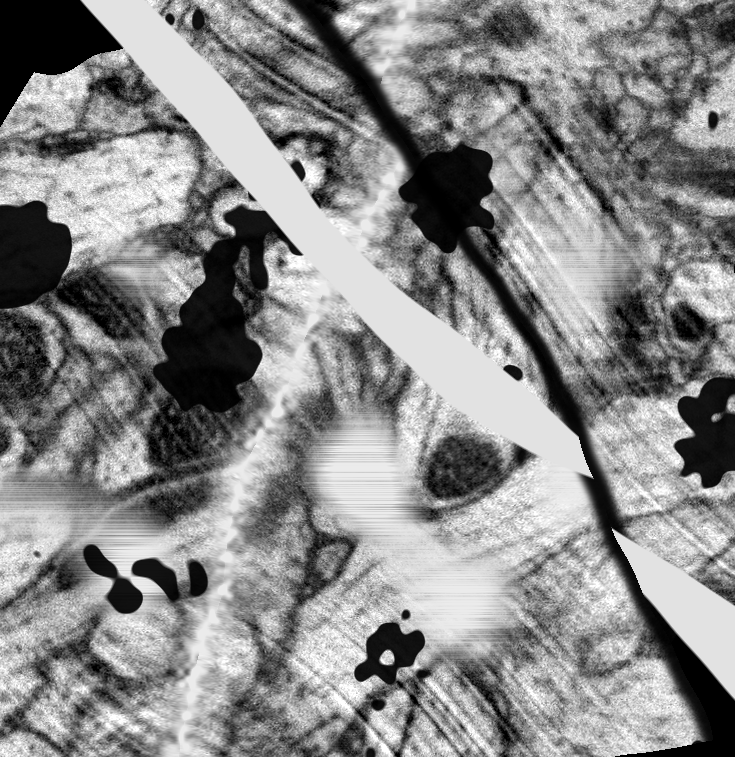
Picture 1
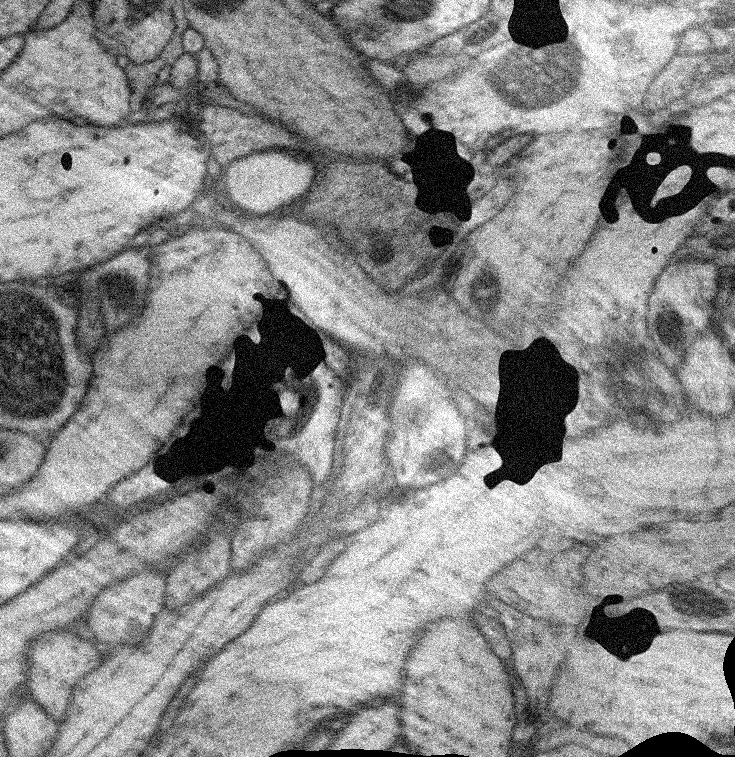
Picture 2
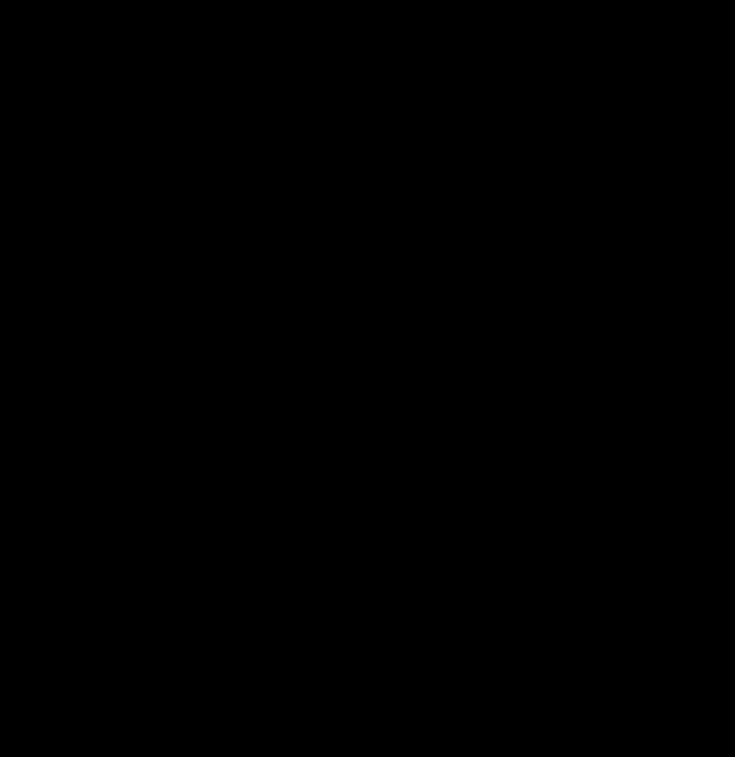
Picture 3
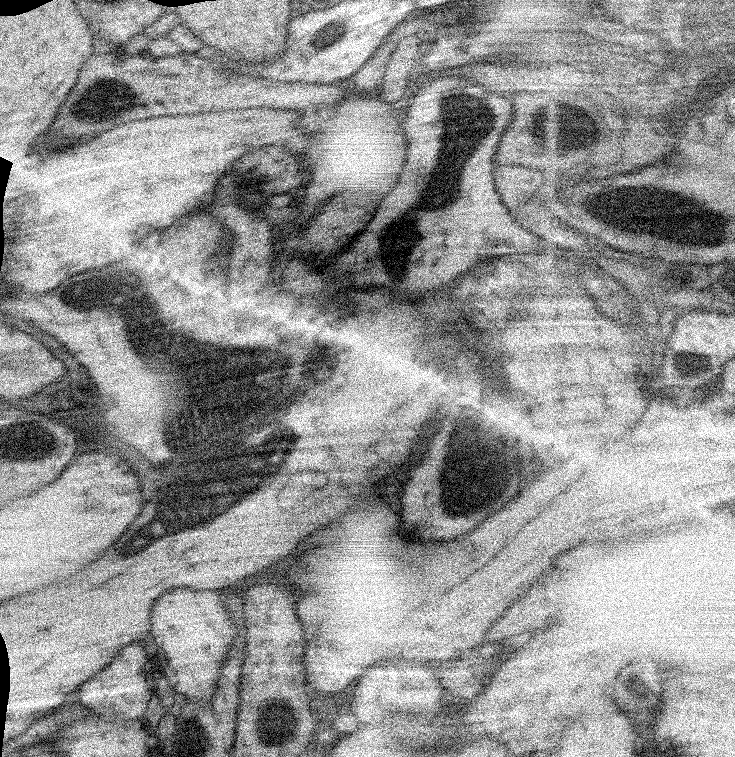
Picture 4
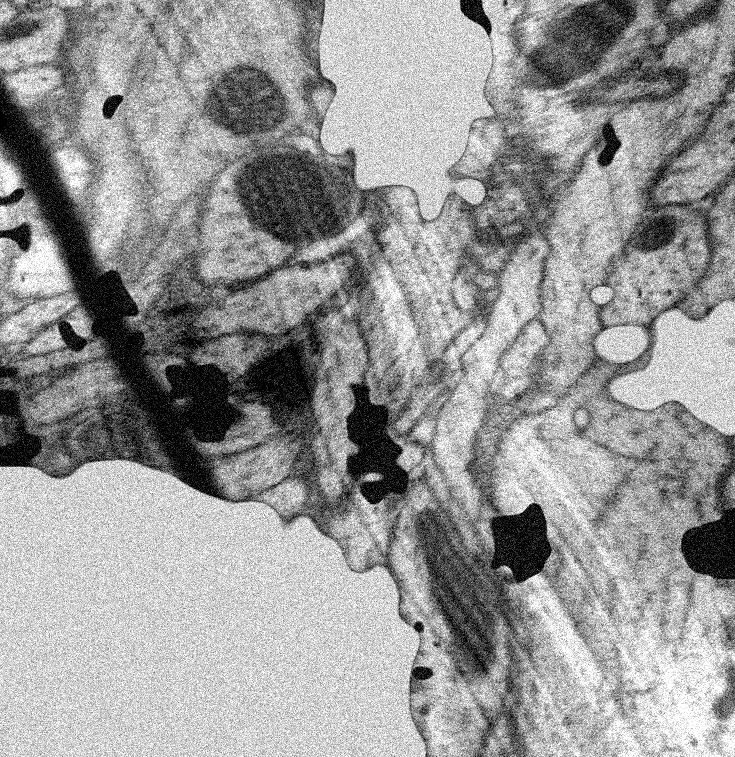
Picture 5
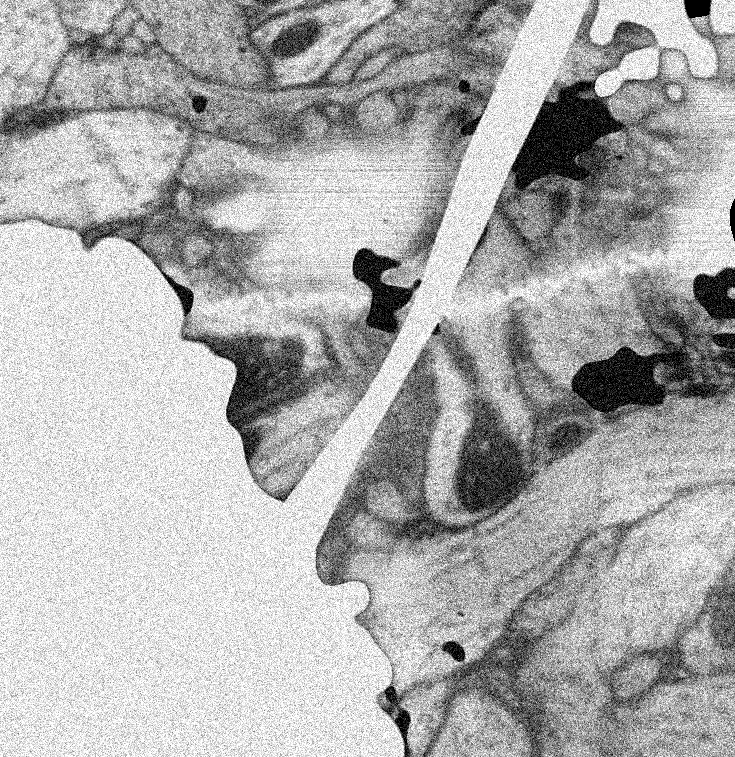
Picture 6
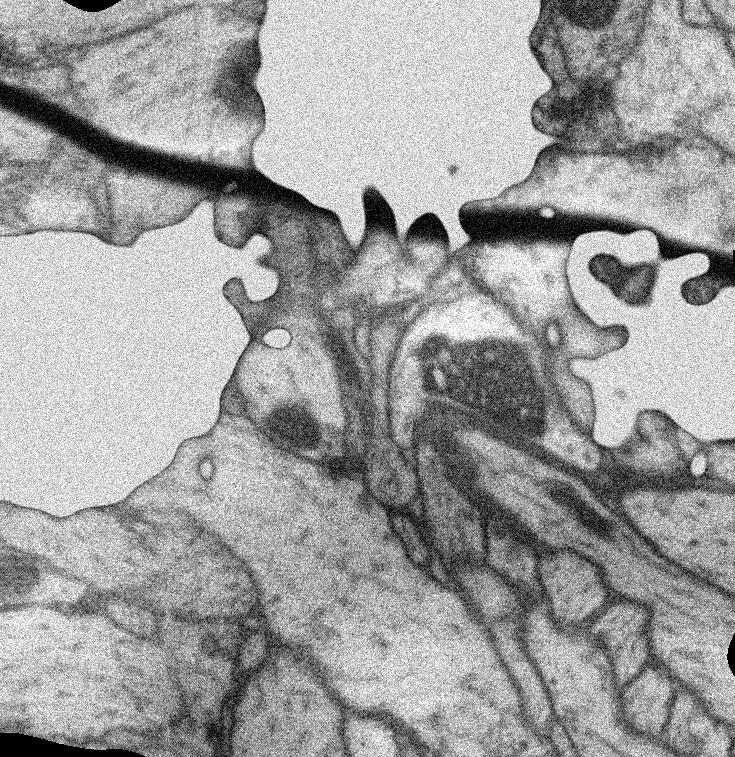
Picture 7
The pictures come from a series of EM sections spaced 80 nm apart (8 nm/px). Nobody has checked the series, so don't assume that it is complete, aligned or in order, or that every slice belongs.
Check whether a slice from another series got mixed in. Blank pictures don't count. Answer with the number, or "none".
5

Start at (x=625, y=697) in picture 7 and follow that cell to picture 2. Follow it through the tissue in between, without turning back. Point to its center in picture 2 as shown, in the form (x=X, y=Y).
(x=27, y=732)

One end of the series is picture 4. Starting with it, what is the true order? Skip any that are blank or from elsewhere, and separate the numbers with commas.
4, 6, 1, 7, 2

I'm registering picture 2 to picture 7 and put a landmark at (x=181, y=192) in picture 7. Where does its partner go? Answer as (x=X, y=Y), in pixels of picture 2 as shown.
(x=533, y=233)

